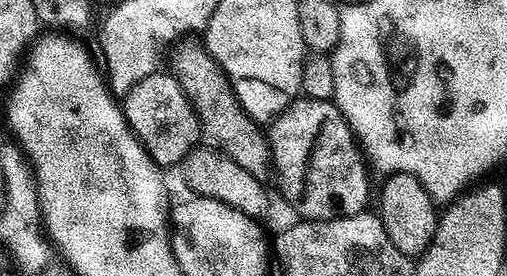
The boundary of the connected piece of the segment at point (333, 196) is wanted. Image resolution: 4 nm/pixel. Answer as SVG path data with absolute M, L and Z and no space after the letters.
M306 97L294 99L276 119L271 120L266 137L267 144L271 147L273 179L275 175L275 183L279 186L284 201L296 211L299 219L340 219L346 215L356 215L368 206L368 164L351 132L351 126L343 120L343 114L332 100L317 101Z

